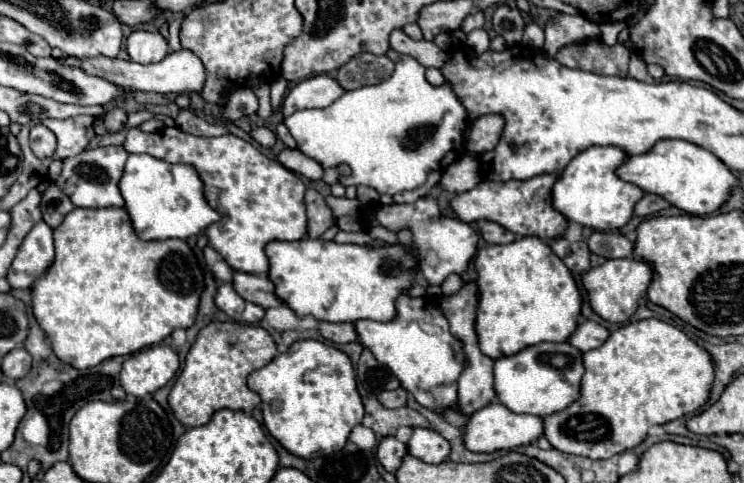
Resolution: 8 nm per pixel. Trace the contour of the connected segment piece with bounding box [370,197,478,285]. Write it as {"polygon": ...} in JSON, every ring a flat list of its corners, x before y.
{"polygon":[[422,197,416,203,408,205,374,205,370,207,372,213,376,213,376,221,386,227,388,231,402,231,408,229,412,233,412,243,416,249,416,255,420,259,420,271,426,277,430,285,440,285,450,273,462,275,468,269,470,259,476,255,478,249,478,235,476,231,462,221,456,221,454,217,444,217,438,211,438,205,432,197]]}

